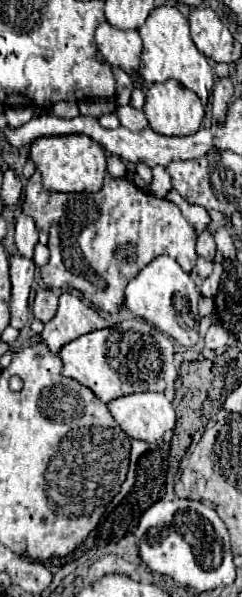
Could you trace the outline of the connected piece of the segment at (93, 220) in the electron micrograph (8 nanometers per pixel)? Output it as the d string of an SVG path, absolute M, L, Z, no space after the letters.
M132 171L124 177L112 177L110 173L104 179L104 187L98 193L54 193L46 191L40 181L40 173L34 173L24 187L22 213L30 215L36 221L38 229L46 229L50 235L50 261L42 267L42 281L50 289L76 289L86 297L96 309L104 313L118 313L124 303L124 287L130 277L146 267L154 257L170 255L178 265L190 273L196 265L196 231L182 217L178 205L168 199L158 199L152 193L138 189L132 183Z

